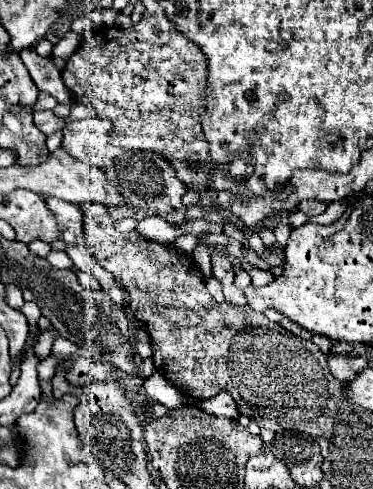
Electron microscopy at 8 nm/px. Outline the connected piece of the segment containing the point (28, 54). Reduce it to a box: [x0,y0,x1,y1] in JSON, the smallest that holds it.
[21,49,75,105]

